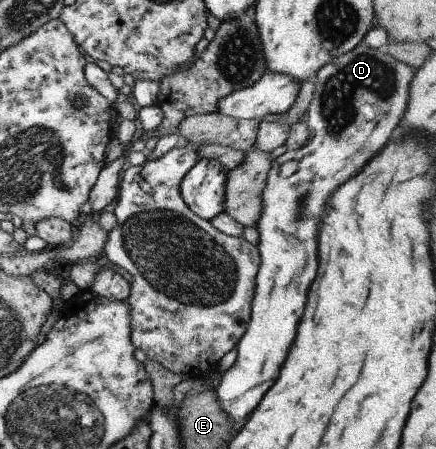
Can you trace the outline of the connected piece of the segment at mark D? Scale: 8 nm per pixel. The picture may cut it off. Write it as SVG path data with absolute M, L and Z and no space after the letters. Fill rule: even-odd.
M357 45L316 71L312 80L312 99L306 113L305 124L309 129L309 138L300 149L286 150L280 157L271 161L271 168L261 193L260 217L255 225L259 235L256 249L260 265L255 275L250 319L246 331L235 345L235 362L226 372L219 375L213 385L220 407L233 422L244 419L258 405L266 389L274 383L278 369L286 359L286 351L294 341L296 323L302 317L306 301L306 291L312 279L316 277L316 235L320 223L318 219L324 213L326 199L336 187L354 177L354 173L358 173L362 165L384 147L390 137L390 131L402 119L412 77L414 71L408 65L392 59L383 49L370 49L364 45ZM284 161L296 161L296 171L282 178L278 175L278 166Z

